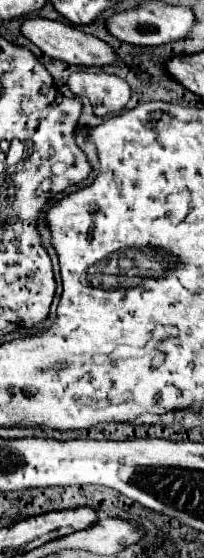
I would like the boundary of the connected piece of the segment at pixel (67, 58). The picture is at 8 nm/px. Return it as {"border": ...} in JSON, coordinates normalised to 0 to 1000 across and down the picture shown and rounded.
{"border":[[[167,30],[167,34],[118,38],[108,59],[206,95],[225,95],[255,106],[294,106],[314,113],[343,113],[343,116],[392,116],[392,120],[529,120],[529,116],[559,116],[578,109],[578,95],[559,91],[549,81],[510,77],[500,70],[480,70],[480,66],[461,66],[441,59],[412,59],[412,56],[373,52],[363,45],[324,45],[324,41],[294,41],[294,38],[245,38],[245,34]]]}

